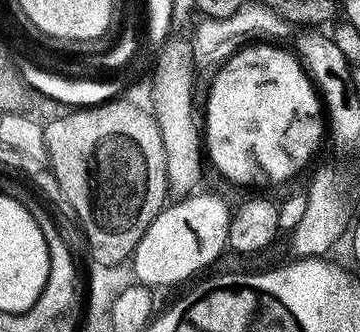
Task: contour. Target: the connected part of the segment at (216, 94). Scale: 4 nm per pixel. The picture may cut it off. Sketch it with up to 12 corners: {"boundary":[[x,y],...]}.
{"boundary":[[279,43],[210,78],[206,160],[279,185],[325,141],[320,92]]}

